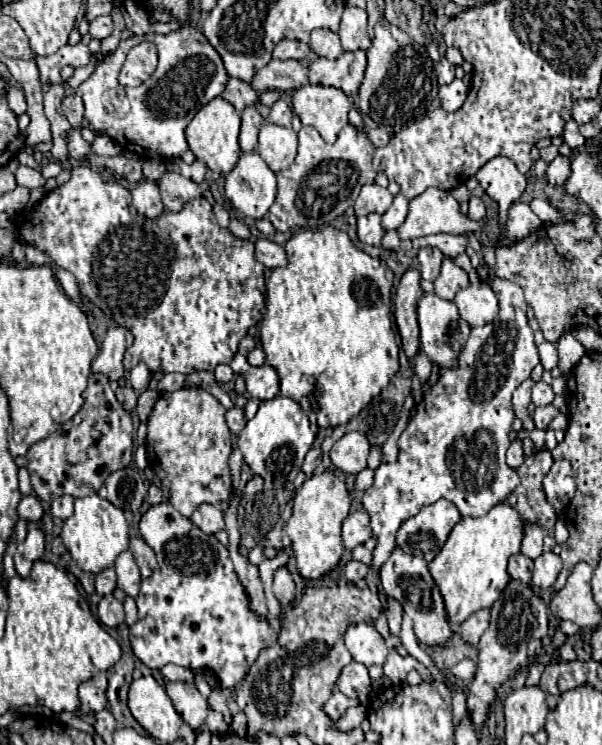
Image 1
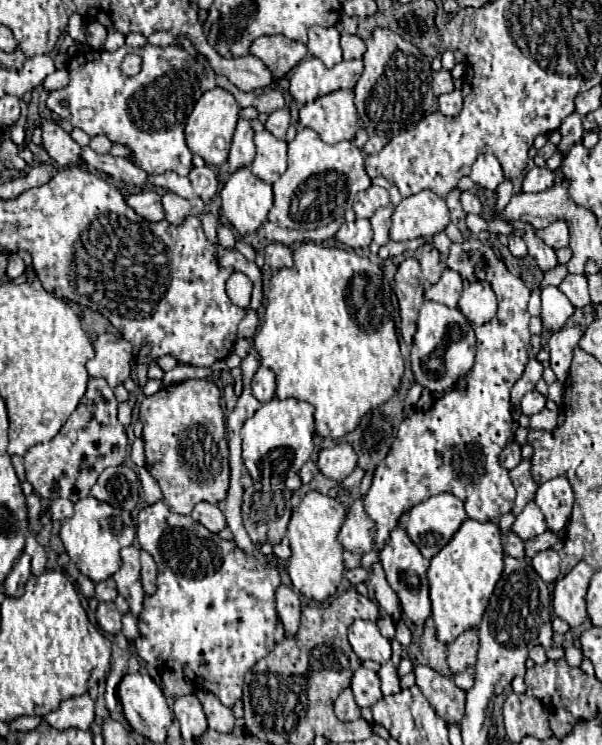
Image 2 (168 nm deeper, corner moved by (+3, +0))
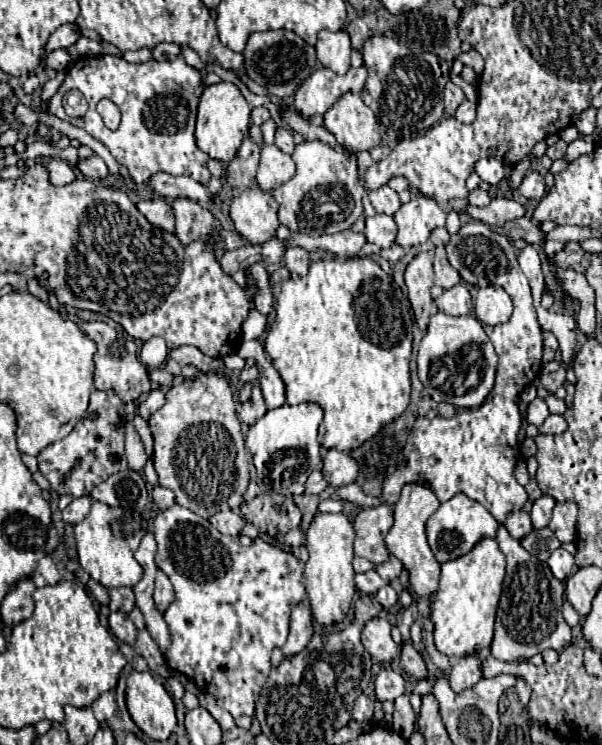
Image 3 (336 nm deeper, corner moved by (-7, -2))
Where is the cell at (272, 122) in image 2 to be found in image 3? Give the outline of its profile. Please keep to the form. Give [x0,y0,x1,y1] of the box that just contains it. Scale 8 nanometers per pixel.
[275,127,295,155]

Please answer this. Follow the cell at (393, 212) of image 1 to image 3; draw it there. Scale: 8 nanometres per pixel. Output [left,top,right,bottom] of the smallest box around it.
[363,215,397,249]

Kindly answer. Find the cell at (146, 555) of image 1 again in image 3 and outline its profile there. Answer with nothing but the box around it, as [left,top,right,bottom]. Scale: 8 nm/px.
[153,571,175,613]

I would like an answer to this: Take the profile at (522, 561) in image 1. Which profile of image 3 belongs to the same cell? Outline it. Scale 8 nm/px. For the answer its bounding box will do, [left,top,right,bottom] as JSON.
[505,509,533,539]

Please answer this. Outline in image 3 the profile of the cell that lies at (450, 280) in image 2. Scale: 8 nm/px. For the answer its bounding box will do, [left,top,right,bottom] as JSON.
[435,285,473,317]

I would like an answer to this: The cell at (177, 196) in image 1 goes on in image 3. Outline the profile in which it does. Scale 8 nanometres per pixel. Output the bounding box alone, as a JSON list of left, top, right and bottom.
[175,199,215,245]

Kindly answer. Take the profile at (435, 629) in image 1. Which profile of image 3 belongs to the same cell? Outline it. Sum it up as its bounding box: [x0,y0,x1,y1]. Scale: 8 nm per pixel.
[385,483,439,597]

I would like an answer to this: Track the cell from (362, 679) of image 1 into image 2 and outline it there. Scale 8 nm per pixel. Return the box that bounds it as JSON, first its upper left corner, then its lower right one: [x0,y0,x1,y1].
[351,665,383,707]

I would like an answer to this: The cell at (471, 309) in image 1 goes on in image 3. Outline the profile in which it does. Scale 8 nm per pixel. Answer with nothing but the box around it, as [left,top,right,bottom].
[475,285,513,325]

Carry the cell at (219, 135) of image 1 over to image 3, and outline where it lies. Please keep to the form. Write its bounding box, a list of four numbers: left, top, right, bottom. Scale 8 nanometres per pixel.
[195,81,251,165]

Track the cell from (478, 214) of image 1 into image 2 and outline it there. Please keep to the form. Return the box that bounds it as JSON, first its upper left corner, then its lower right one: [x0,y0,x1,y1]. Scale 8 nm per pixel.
[461,191,483,215]

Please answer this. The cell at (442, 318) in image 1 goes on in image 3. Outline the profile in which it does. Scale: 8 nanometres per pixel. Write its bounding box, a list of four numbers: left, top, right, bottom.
[417,313,497,409]

